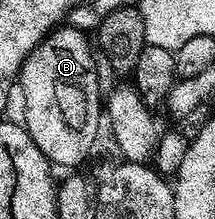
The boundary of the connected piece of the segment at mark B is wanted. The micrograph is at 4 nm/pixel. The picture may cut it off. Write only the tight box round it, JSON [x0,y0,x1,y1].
[19,27,103,166]

